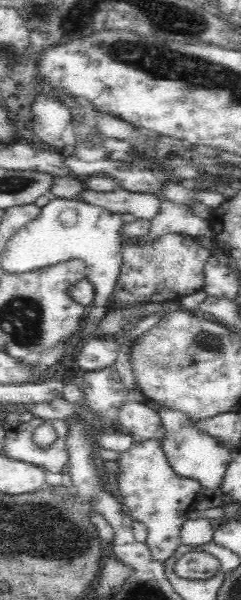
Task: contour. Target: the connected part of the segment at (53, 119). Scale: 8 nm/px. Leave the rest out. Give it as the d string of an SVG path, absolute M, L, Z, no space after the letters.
M38 95L30 107L32 134L53 147L62 145L62 131L70 121L70 109L62 98Z

